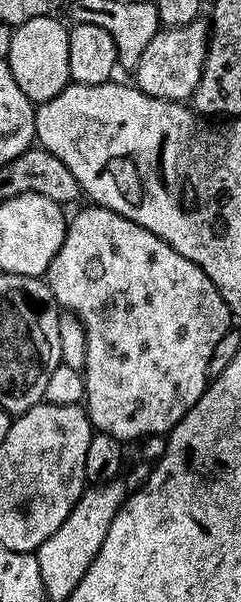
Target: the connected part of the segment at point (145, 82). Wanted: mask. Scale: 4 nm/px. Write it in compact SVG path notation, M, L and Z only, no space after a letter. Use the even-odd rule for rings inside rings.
M198 20L186 26L175 26L172 28L162 28L147 44L143 56L139 56L139 64L135 71L135 85L138 90L149 94L152 98L167 98L170 102L184 103L192 99L193 92L197 87L197 78L201 75L201 63L205 61L205 49L209 47L210 27Z

